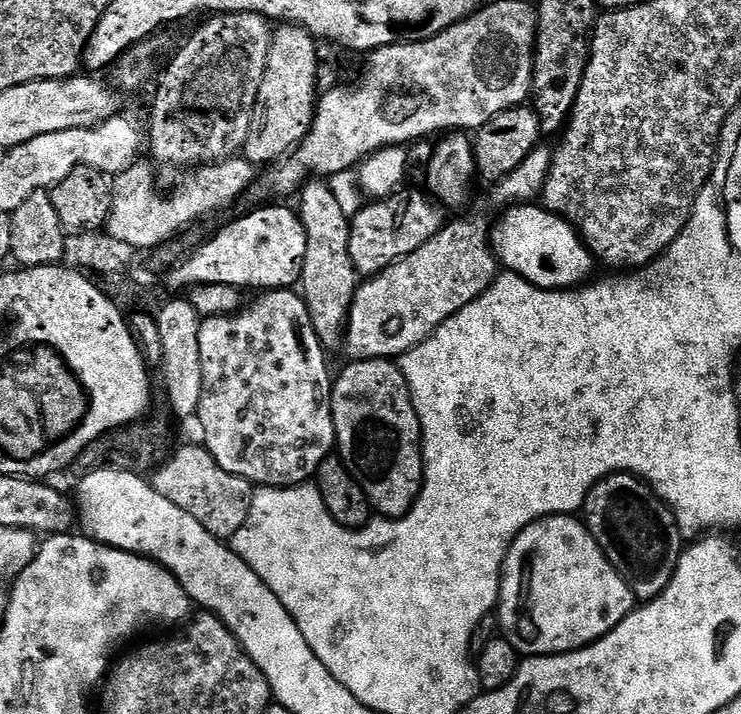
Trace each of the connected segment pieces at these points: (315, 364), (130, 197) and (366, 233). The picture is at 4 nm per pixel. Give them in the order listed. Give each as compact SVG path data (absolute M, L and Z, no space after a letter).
M268 290L256 301L249 303L235 315L206 317L200 321L198 334L198 350L202 354L202 398L198 421L204 431L203 447L230 474L238 478L246 478L254 486L266 488L294 488L298 484L309 483L315 477L318 466L327 456L333 455L336 448L336 427L332 425L332 385L333 373L328 373L328 360L326 349L321 344L314 326L310 322L308 307L304 305L304 297L292 290Z
M233 158L221 163L197 167L181 192L172 197L160 196L156 189L156 176L143 162L131 164L125 172L115 177L112 184L112 209L108 215L106 232L120 242L129 243L139 250L159 249L169 243L183 228L228 208L252 184L253 165L243 158Z
M401 190L375 202L368 202L357 216L351 217L350 262L354 262L357 277L371 278L384 272L392 264L414 254L418 246L430 242L434 234L444 229L445 209L433 203L423 191L408 191Z

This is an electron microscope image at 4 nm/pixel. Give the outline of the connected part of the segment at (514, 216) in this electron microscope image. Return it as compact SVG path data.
M536 202L509 206L499 215L500 221L491 225L490 239L497 261L507 271L530 281L535 288L553 290L572 290L589 279L593 254L567 220Z

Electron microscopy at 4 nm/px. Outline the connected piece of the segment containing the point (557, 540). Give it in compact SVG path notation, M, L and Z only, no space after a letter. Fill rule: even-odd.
M572 514L544 516L517 534L516 541L510 546L508 557L504 560L504 570L500 574L499 627L502 629L503 639L510 641L521 657L560 656L563 652L577 652L580 648L586 648L596 640L602 639L608 632L613 632L633 612L636 603L636 596L630 590L630 586L618 574L618 570L614 570L612 563L604 557L604 551L600 549L598 542L590 534L587 523L583 519Z

